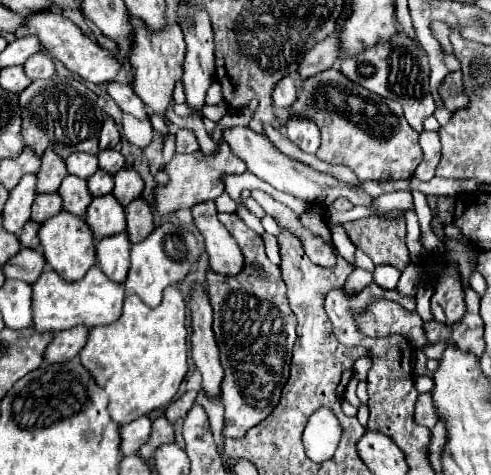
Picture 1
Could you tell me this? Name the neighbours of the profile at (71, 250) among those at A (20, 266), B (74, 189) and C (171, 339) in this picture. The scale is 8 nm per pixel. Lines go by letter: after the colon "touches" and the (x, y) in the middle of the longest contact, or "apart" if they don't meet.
A: touches (44, 258)
B: touches (72, 213)
C: apart

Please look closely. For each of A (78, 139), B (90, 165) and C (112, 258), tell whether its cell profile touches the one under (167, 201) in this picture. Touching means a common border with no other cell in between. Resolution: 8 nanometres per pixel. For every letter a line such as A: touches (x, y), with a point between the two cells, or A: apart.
A: apart
B: apart
C: apart

